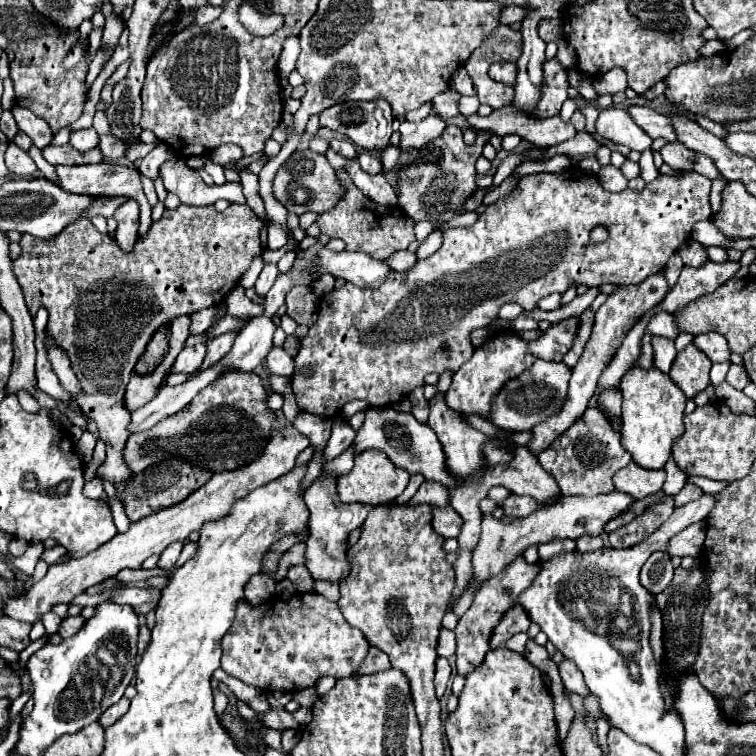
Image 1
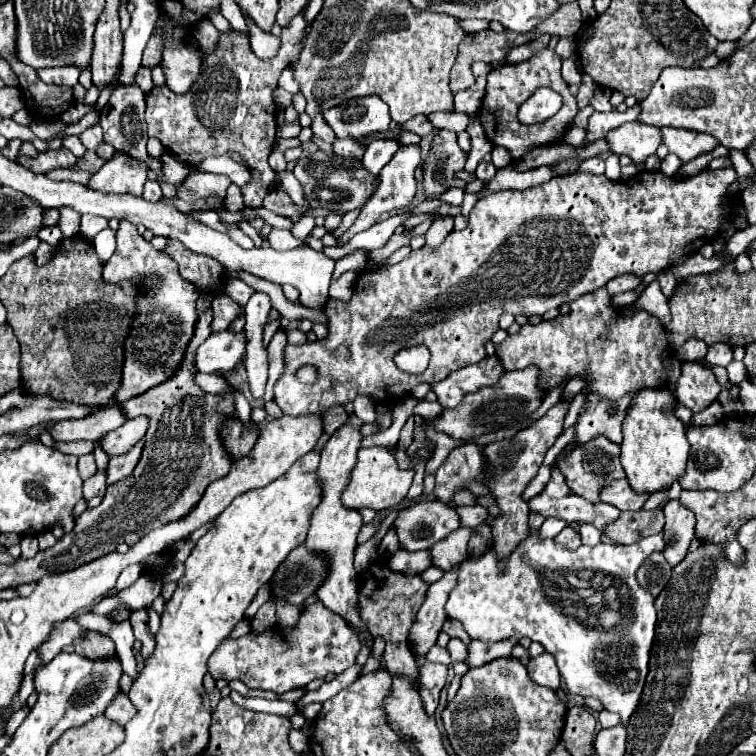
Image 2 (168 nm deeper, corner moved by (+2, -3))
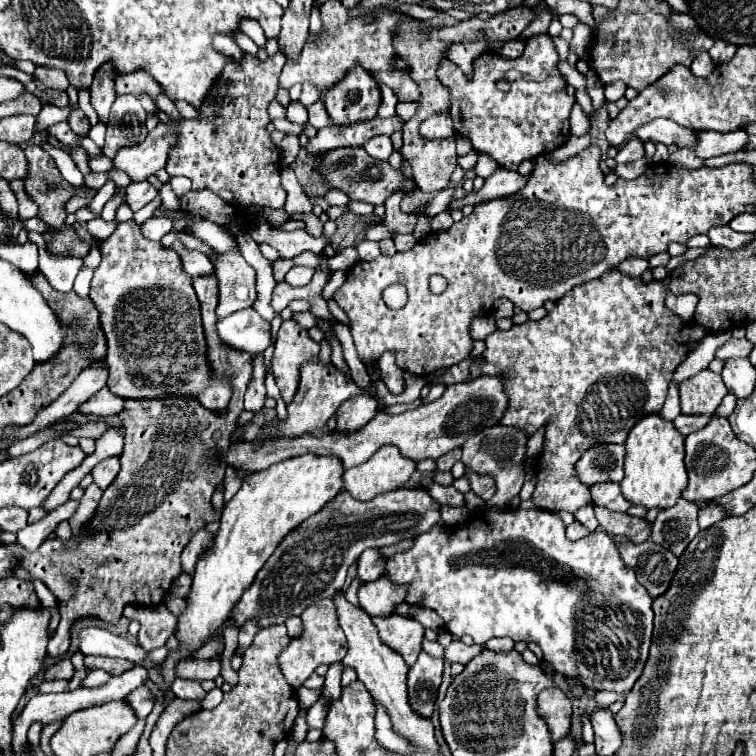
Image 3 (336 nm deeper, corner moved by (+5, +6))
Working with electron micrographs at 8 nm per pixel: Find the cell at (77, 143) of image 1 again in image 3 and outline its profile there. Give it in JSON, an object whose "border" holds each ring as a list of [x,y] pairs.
{"border":[[[58,122],[58,124],[50,126],[48,134],[54,136],[56,140],[60,140],[62,144],[74,144],[78,140],[78,136],[74,132],[70,132],[70,126],[66,122]]]}

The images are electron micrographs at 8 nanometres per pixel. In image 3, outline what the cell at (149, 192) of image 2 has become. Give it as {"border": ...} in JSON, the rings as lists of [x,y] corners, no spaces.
{"border":[[[140,180],[140,182],[132,182],[128,188],[126,188],[126,196],[132,200],[132,202],[138,202],[138,204],[148,204],[150,200],[156,198],[156,188],[148,182],[148,180]]]}

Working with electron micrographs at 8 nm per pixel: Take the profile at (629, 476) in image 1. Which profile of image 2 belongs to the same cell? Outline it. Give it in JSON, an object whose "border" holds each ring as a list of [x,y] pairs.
{"border":[[[627,479],[611,481],[601,491],[601,501],[609,503],[609,505],[615,505],[619,511],[637,511],[645,505],[647,497],[649,497],[647,493],[633,491],[633,487],[629,485]]]}

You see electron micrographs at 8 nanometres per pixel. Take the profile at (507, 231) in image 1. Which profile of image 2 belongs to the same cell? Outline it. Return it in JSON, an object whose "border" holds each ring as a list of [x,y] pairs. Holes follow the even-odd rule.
{"border":[[[705,169],[701,171],[699,175],[687,179],[687,181],[675,181],[667,175],[663,175],[661,171],[659,173],[653,173],[653,171],[641,171],[637,175],[637,181],[635,179],[629,179],[629,181],[609,181],[605,175],[591,175],[591,173],[571,173],[571,175],[561,175],[561,177],[553,177],[549,183],[543,183],[543,185],[537,185],[537,187],[531,187],[529,189],[520,190],[506,190],[497,192],[479,199],[479,203],[473,207],[471,215],[469,215],[469,225],[461,231],[451,231],[447,235],[447,239],[443,241],[443,245],[439,249],[429,249],[429,247],[421,247],[417,251],[411,251],[411,255],[407,259],[403,259],[401,263],[397,265],[389,265],[389,267],[383,267],[383,269],[375,269],[375,271],[367,271],[363,275],[359,275],[357,279],[357,287],[353,291],[353,297],[349,301],[339,301],[339,299],[329,299],[327,305],[323,307],[325,315],[327,315],[327,337],[325,339],[317,339],[313,343],[305,343],[305,345],[299,345],[299,347],[285,347],[285,373],[279,377],[279,381],[275,383],[275,401],[277,405],[281,407],[281,411],[285,415],[309,415],[309,413],[323,413],[327,411],[329,407],[335,407],[335,405],[347,405],[351,401],[355,401],[359,395],[365,395],[365,397],[371,397],[375,403],[379,405],[393,405],[397,403],[399,399],[411,395],[411,389],[419,383],[429,383],[429,385],[435,385],[437,381],[443,381],[447,375],[451,375],[453,371],[465,367],[465,365],[471,365],[471,363],[477,363],[485,357],[485,341],[493,337],[493,333],[499,329],[499,317],[503,313],[511,313],[511,315],[525,315],[525,317],[531,317],[531,315],[543,315],[547,309],[553,309],[553,307],[561,307],[565,303],[571,303],[575,301],[577,297],[585,295],[585,293],[591,293],[599,287],[603,287],[609,279],[613,277],[619,277],[619,275],[635,275],[635,277],[643,277],[645,273],[661,273],[669,267],[673,267],[683,255],[689,255],[689,253],[695,253],[703,243],[709,243],[713,241],[719,231],[719,217],[721,217],[721,201],[727,199],[725,197],[725,191],[727,191],[727,185],[731,181],[735,181],[735,169],[719,169],[719,171],[713,171],[713,169]],[[411,345],[425,345],[429,351],[431,351],[431,361],[429,361],[429,367],[425,369],[425,373],[421,375],[411,375],[411,373],[405,373],[401,371],[393,357],[397,351],[405,349],[405,347],[411,347]],[[305,363],[311,363],[319,369],[319,379],[315,385],[303,385],[295,379],[295,371],[305,365]]]}

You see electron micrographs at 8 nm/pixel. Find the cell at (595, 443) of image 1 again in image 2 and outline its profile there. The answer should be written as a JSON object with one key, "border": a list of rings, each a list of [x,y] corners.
{"border":[[[597,435],[595,439],[591,439],[583,445],[577,445],[571,451],[563,451],[555,459],[555,467],[563,473],[569,489],[575,495],[579,495],[587,501],[593,501],[593,503],[599,501],[599,493],[609,481],[625,477],[625,469],[621,467],[621,461],[619,461],[619,445],[609,441],[605,435]]]}

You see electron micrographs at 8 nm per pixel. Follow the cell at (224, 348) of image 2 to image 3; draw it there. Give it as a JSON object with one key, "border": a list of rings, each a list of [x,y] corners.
{"border":[[[254,308],[238,310],[218,320],[216,328],[224,344],[250,352],[252,356],[264,354],[264,350],[272,344],[270,322],[264,320]]]}

